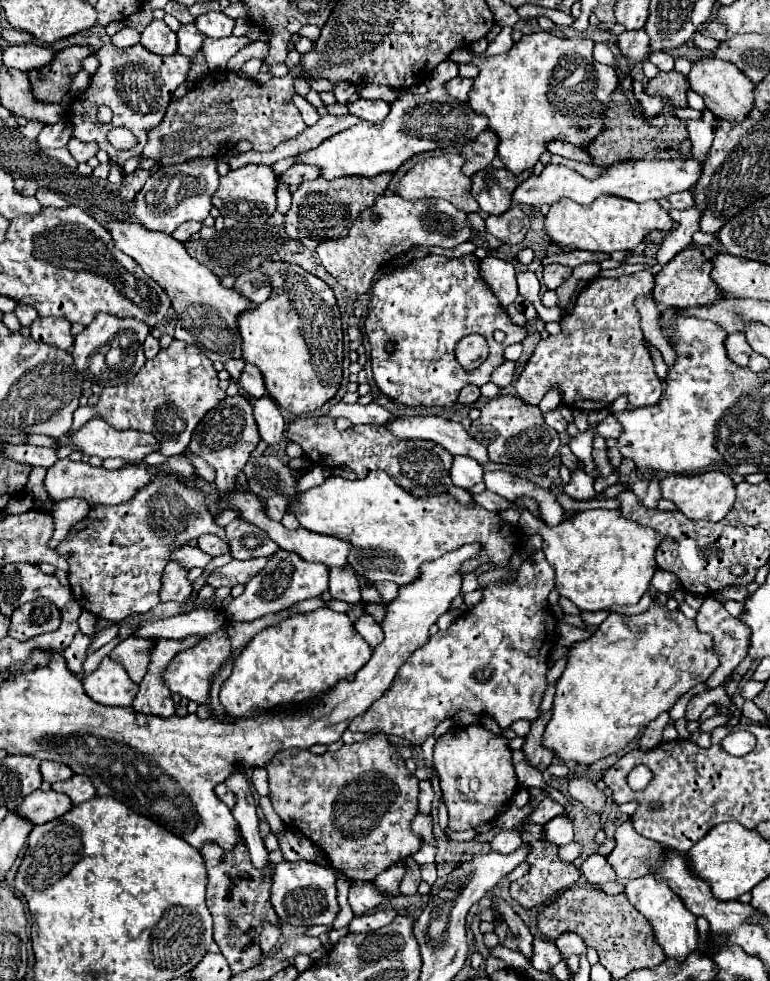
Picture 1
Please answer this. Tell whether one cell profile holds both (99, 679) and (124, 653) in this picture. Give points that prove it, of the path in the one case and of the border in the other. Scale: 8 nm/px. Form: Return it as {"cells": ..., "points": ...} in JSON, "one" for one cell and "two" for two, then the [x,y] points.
{"cells":"two","points":[[109,656],[112,660],[118,661],[120,664],[122,664],[122,666],[126,669],[127,675],[130,676],[130,678],[137,685],[139,685]]}

